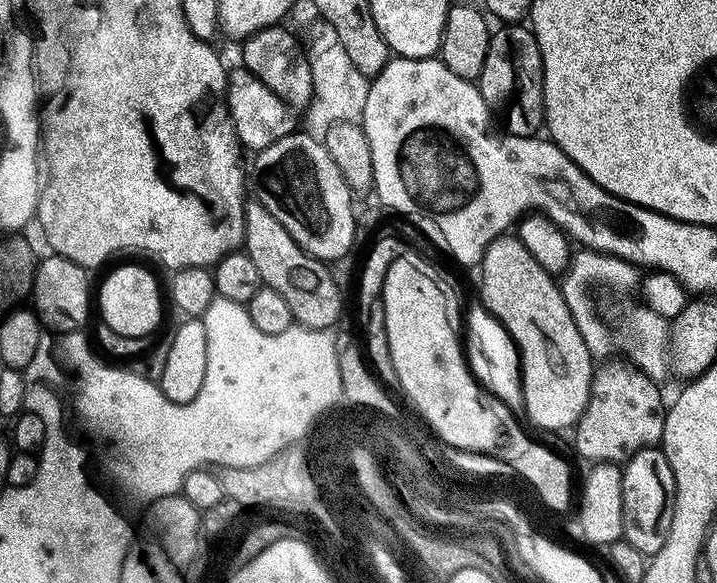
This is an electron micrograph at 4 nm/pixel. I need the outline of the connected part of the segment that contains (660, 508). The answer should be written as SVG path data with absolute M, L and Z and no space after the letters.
M643 448L638 450L622 468L622 522L624 523L623 539L634 546L646 558L651 558L666 542L670 534L670 518L674 518L674 498L676 497L676 483L674 470L670 470L670 462L666 454L659 448Z

